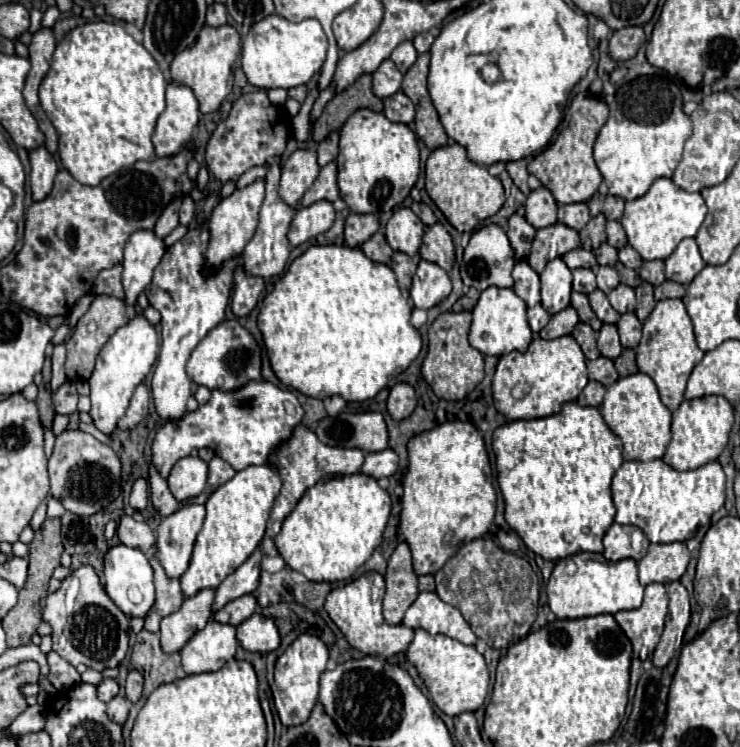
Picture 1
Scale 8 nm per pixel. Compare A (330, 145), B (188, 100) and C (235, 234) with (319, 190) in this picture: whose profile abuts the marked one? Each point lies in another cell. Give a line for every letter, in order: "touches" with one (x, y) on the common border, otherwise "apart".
A: touches (328, 163)
B: apart
C: apart

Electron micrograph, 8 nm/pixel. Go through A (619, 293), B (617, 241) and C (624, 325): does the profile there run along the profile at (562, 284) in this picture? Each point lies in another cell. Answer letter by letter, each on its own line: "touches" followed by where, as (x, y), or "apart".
A: apart
B: apart
C: apart

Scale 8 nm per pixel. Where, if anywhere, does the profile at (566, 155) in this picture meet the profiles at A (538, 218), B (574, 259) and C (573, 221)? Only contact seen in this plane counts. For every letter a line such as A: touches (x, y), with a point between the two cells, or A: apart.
A: touches (551, 193)
B: apart
C: touches (572, 203)

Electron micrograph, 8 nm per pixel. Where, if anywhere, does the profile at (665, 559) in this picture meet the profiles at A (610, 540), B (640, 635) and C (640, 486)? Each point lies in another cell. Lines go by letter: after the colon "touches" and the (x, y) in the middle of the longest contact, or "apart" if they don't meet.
A: touches (646, 552)
B: touches (656, 581)
C: touches (667, 543)

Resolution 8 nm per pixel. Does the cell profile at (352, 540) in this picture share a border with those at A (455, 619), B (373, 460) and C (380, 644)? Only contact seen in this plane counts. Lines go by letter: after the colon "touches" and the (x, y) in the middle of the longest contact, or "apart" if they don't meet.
A: apart
B: touches (369, 475)
C: touches (345, 581)

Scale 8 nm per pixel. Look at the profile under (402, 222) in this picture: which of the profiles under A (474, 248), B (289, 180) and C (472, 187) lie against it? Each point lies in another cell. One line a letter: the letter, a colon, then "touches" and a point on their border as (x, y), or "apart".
A: apart
B: apart
C: apart

